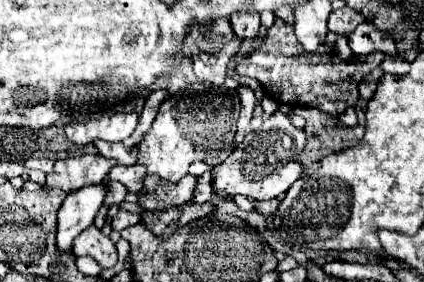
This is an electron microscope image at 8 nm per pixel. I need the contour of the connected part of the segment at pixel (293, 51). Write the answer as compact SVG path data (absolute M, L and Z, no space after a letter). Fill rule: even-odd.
M276 19L274 27L268 29L268 37L264 45L252 53L248 59L244 59L236 71L246 77L254 77L265 93L274 98L278 103L292 105L292 91L298 95L298 105L308 105L308 107L318 107L334 117L338 117L348 105L354 105L358 99L358 89L356 85L364 79L364 75L372 69L376 69L384 55L374 53L366 57L356 57L352 55L350 59L340 59L335 50L326 44L320 45L320 51L314 55L308 55L306 51L300 51L296 43L296 35L292 25L286 25L282 19ZM362 61L362 63L356 63Z

